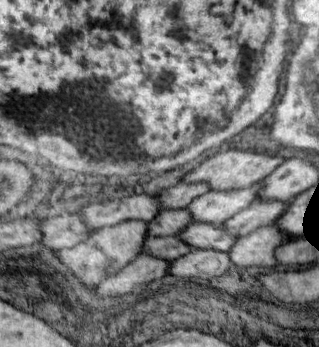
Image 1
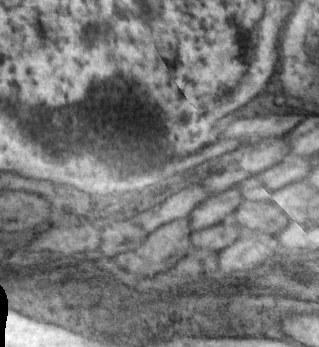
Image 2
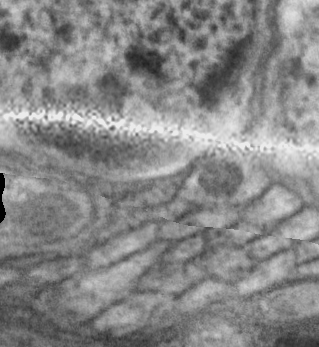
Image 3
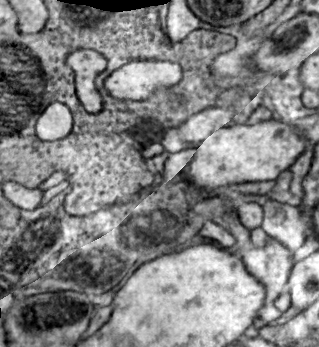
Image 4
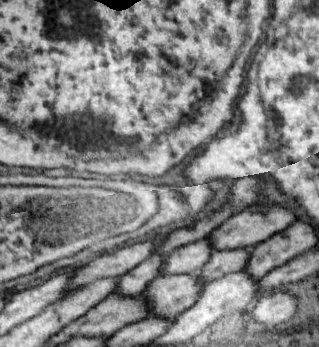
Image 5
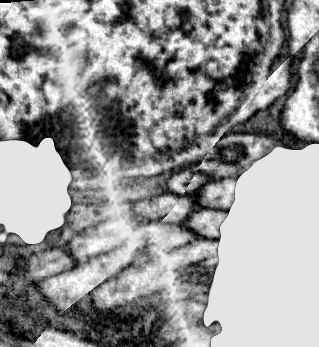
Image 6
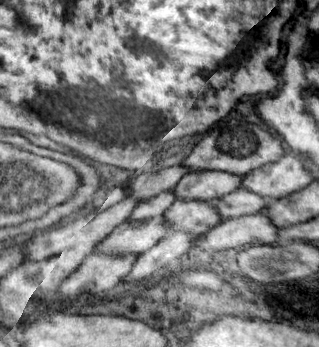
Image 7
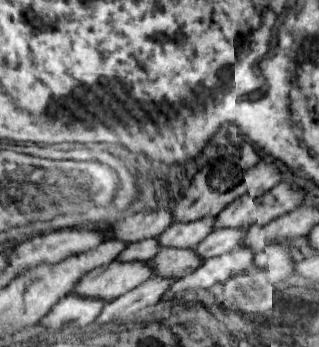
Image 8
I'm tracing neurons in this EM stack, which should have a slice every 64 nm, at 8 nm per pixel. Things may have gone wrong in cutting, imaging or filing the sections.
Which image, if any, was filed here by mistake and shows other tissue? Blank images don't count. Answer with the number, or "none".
4

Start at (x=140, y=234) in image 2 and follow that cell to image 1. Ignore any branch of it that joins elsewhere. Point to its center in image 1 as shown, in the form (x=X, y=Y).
(x=62, y=232)

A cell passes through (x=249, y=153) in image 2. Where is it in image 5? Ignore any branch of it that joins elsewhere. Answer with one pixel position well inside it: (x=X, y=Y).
(x=192, y=258)

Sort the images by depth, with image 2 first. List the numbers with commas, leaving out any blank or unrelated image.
2, 1, 6, 3, 7, 8, 5

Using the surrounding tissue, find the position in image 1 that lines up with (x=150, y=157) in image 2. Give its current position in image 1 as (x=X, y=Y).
(x=123, y=151)

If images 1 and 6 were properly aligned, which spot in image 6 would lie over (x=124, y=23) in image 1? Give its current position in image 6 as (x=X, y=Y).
(x=136, y=21)

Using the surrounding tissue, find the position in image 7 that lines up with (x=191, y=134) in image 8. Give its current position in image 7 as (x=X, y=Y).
(x=201, y=106)

